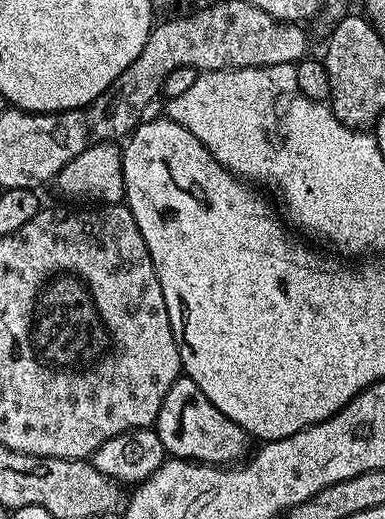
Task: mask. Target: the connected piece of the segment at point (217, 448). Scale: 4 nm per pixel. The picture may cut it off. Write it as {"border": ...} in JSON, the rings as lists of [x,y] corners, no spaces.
{"border":[[[183,375],[177,377],[170,391],[166,391],[166,399],[162,399],[154,428],[162,439],[165,454],[176,459],[227,467],[239,462],[249,452],[250,438],[247,431],[238,427],[234,419],[226,419],[226,415],[222,415],[222,411],[218,411],[218,407],[214,407],[206,395],[202,395],[202,387],[198,387],[194,379]]]}

